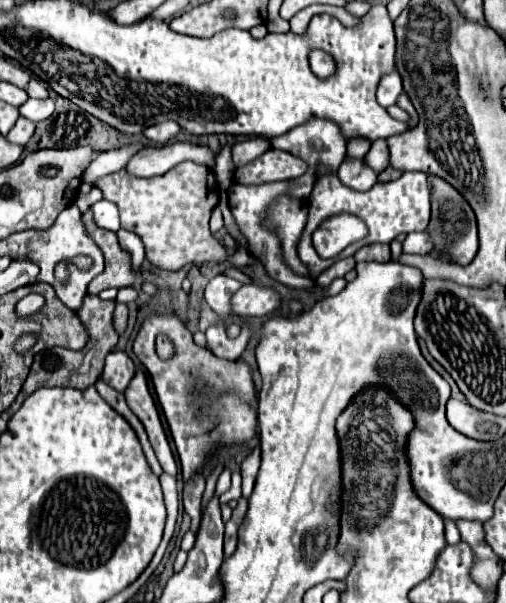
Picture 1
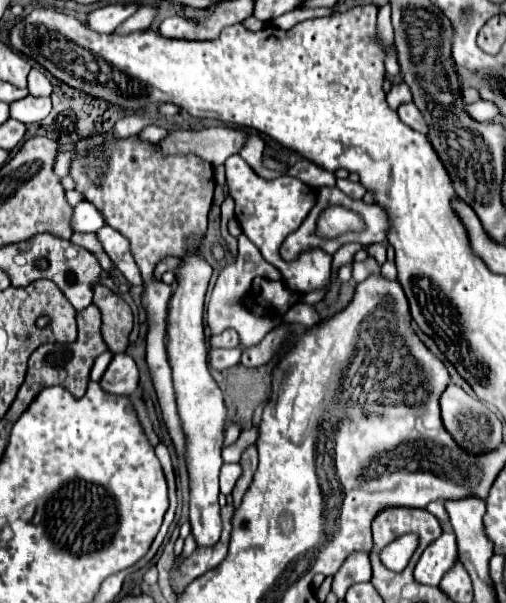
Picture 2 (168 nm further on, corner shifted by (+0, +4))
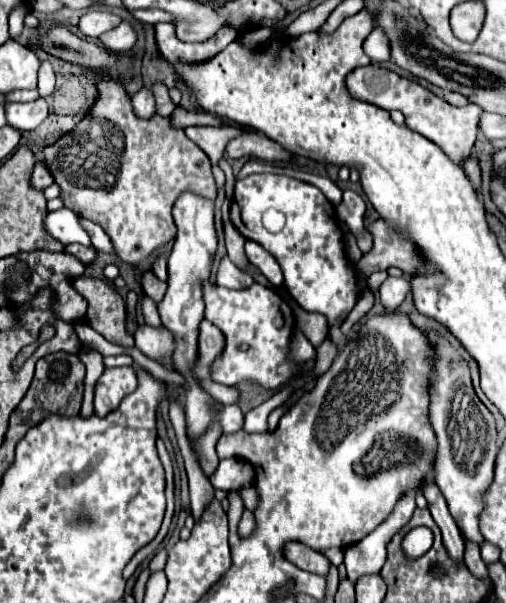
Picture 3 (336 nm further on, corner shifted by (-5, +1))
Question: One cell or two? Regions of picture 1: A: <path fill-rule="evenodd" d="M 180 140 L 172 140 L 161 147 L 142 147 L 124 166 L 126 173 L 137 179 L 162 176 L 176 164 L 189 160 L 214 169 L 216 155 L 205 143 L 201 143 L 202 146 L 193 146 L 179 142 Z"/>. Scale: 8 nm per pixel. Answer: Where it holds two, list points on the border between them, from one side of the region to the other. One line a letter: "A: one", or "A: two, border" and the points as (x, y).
A: one

